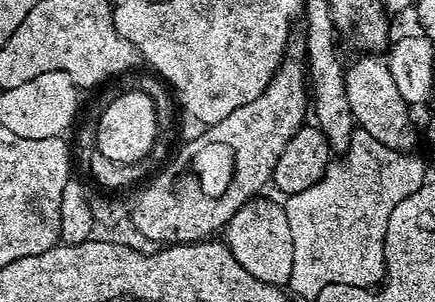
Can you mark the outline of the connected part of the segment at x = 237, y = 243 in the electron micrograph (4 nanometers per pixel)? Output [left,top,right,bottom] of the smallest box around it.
[223,196,293,286]

